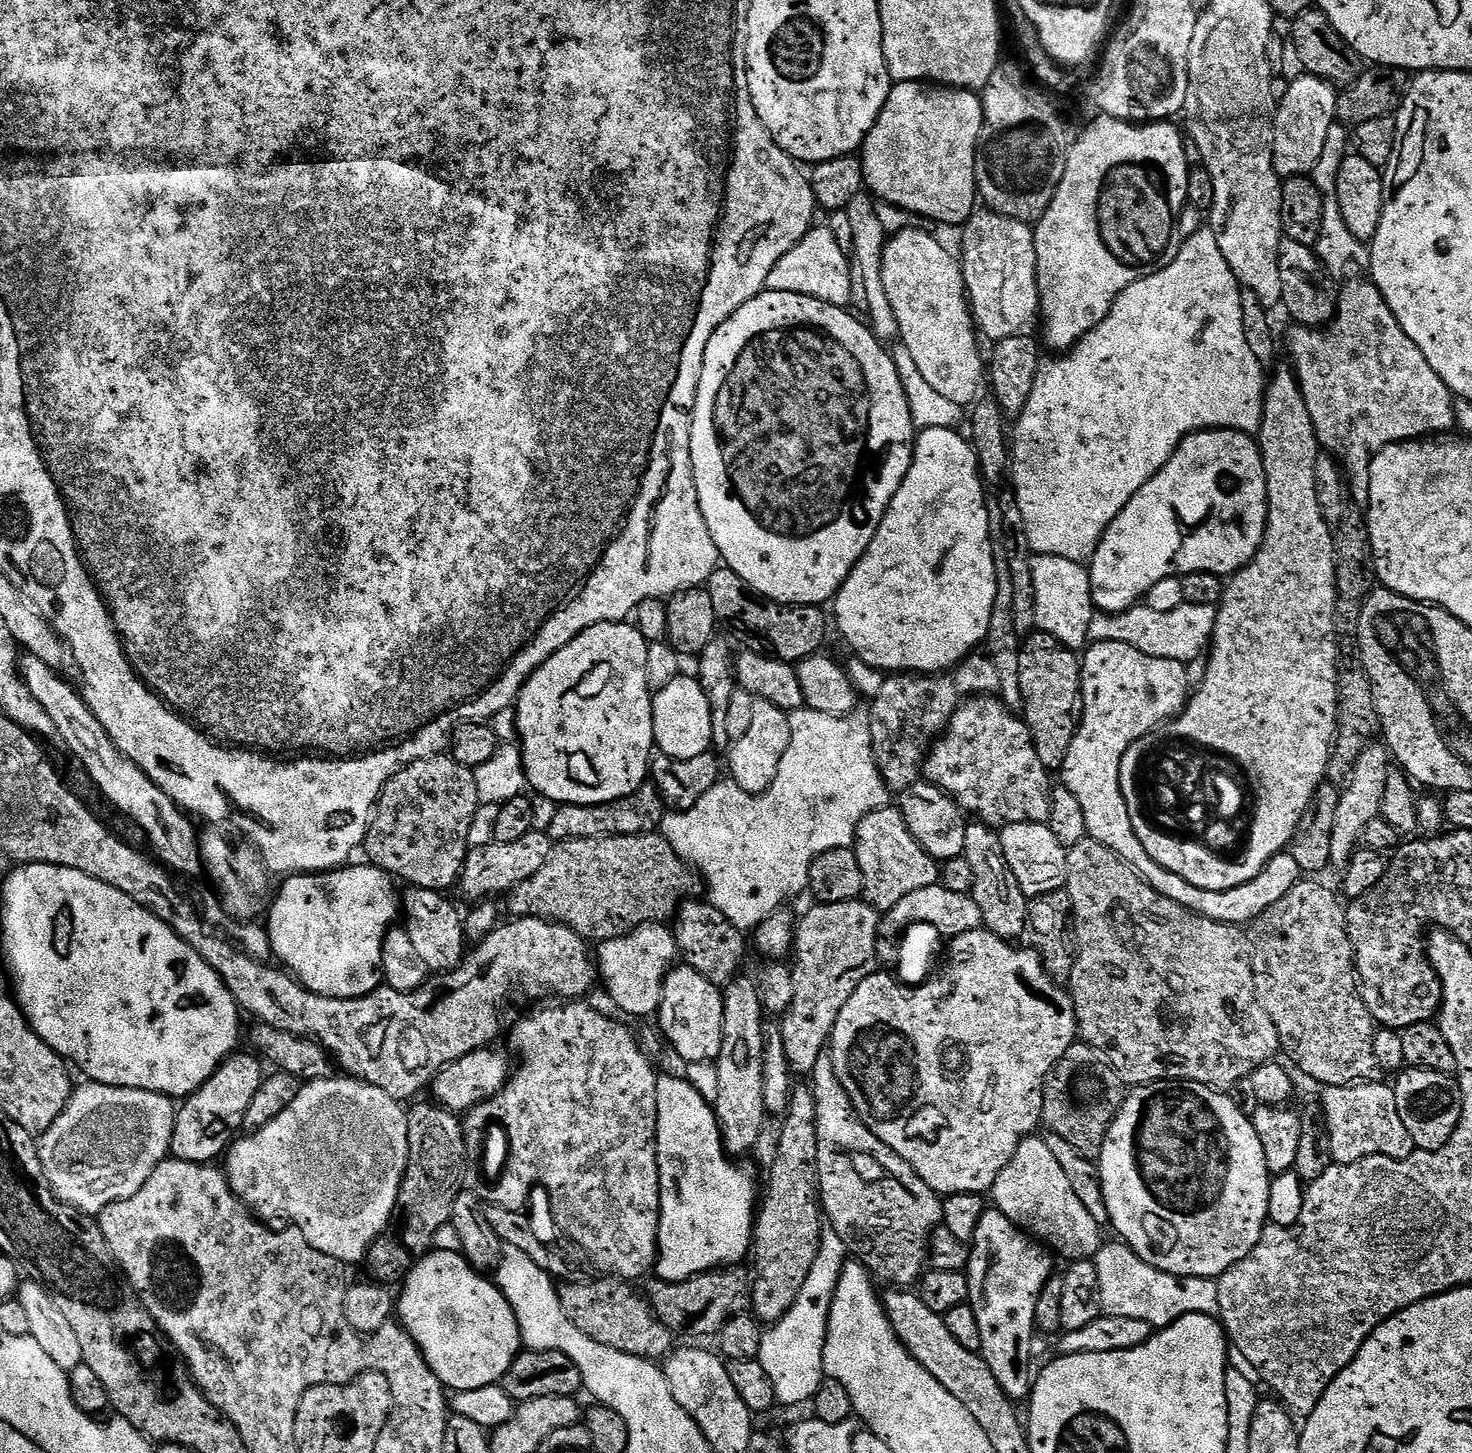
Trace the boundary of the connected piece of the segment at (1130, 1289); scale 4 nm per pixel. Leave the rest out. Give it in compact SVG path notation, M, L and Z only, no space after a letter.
M1123 1242L1116 1244L1101 1243L1094 1258L1098 1270L1098 1290L1103 1315L1118 1318L1142 1318L1150 1322L1153 1329L1168 1327L1179 1316L1194 1314L1197 1318L1215 1317L1220 1311L1218 1306L1218 1286L1215 1279L1194 1278L1166 1274L1138 1258L1134 1250Z

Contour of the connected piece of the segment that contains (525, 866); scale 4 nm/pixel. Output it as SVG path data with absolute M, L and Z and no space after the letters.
M533 830L527 832L523 838L518 838L515 842L498 842L492 840L488 844L480 844L469 847L468 856L464 859L464 865L460 871L458 881L458 892L461 892L468 902L480 902L491 892L501 892L507 894L511 892L518 882L526 882L526 878L538 874L542 866L552 857L554 841L547 831Z

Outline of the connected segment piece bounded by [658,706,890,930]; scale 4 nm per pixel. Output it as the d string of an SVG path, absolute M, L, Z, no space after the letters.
M807 706L799 708L796 712L790 712L788 713L788 721L792 731L790 746L786 746L786 754L782 754L782 762L778 766L778 778L774 778L774 782L765 792L759 792L755 796L746 790L742 790L742 786L738 786L735 780L724 778L721 779L719 784L714 785L710 790L706 790L706 794L702 794L700 801L687 808L685 812L665 811L658 829L659 835L664 836L666 842L670 842L670 846L674 846L678 855L699 873L706 885L706 892L708 888L707 899L715 908L722 910L722 914L726 914L726 918L730 918L730 922L736 928L754 930L762 922L766 922L766 918L770 918L770 914L783 909L785 907L784 900L792 900L800 891L805 891L808 888L810 866L814 862L814 858L826 854L826 850L853 847L856 842L856 831L862 822L862 818L866 818L866 814L870 814L874 810L889 807L890 793L876 765L870 722L867 715L860 715L835 716L834 714L822 714L818 710Z

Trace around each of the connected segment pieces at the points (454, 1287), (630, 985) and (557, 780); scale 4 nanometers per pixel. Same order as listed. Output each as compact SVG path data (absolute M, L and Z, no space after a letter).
M459 1251L427 1252L424 1257L411 1268L402 1281L404 1289L398 1292L398 1320L404 1329L414 1338L414 1342L422 1350L430 1370L438 1374L445 1389L453 1393L466 1390L479 1390L482 1386L500 1384L506 1370L514 1362L514 1358L522 1351L518 1318L514 1318L514 1310L510 1302L502 1294L502 1290L485 1273L476 1271L468 1259Z
M664 922L643 924L624 936L603 941L597 948L594 963L609 998L628 1016L655 1017L660 1011L664 980L678 960L675 931Z
M617 622L615 624L595 624L587 628L585 632L579 632L572 641L566 646L562 646L562 650L558 650L552 657L545 662L538 670L534 670L534 674L528 678L528 681L522 686L520 695L516 698L514 705L514 713L516 712L516 732L518 737L518 743L520 746L520 753L524 759L524 769L528 775L528 788L533 793L541 792L548 800L553 800L553 805L559 806L561 804L609 804L614 802L618 798L630 795L634 790L638 790L645 784L650 776L650 765L654 759L654 745L656 739L654 738L654 718L652 717L652 697L654 695L651 688L649 688L646 682L646 654L648 653L648 641L642 638L642 634L637 630L635 626L628 622Z

